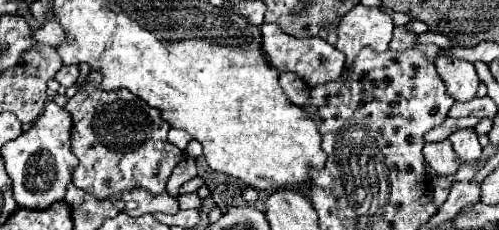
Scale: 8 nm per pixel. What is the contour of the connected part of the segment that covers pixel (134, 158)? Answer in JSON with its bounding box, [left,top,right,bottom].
[63,69,183,201]

